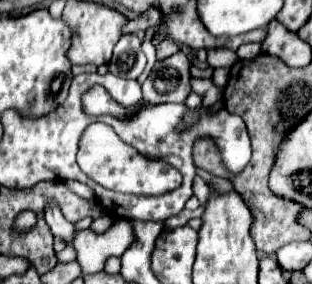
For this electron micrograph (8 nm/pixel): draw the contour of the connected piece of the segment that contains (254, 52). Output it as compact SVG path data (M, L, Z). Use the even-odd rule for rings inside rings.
M244 44L244 46L240 46L240 48L236 50L236 54L238 54L238 58L250 60L250 58L258 56L258 54L260 54L260 50L262 50L262 46L260 46L260 44Z

